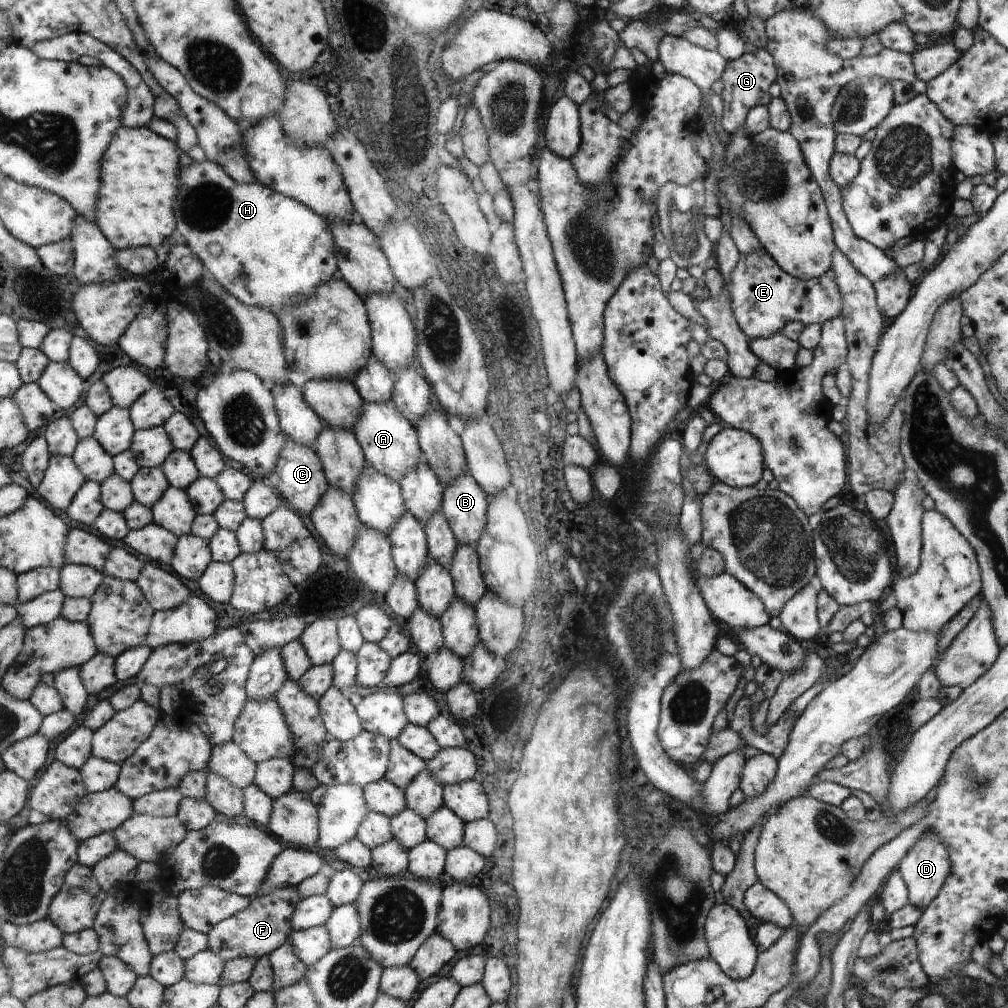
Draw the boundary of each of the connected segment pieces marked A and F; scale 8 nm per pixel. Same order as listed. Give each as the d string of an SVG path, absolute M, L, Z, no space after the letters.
M394 401L364 406L363 416L352 431L363 447L365 462L370 468L388 475L394 482L400 482L419 465L422 448L418 444L417 429L400 414Z
M296 887L280 888L270 894L253 897L251 904L242 913L236 913L236 916L220 922L212 930L209 934L211 949L218 952L226 962L240 957L270 957L272 952L287 941L288 934L293 930L291 917L300 899Z

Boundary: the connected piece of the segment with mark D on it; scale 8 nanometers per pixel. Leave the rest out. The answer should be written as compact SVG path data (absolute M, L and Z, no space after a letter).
M934 832L920 838L916 842L915 848L907 854L898 868L908 888L909 903L914 908L920 908L920 911L926 909L939 896L940 890L951 874L951 869L950 852L947 850L947 844L942 842L942 838L938 834L934 834Z

